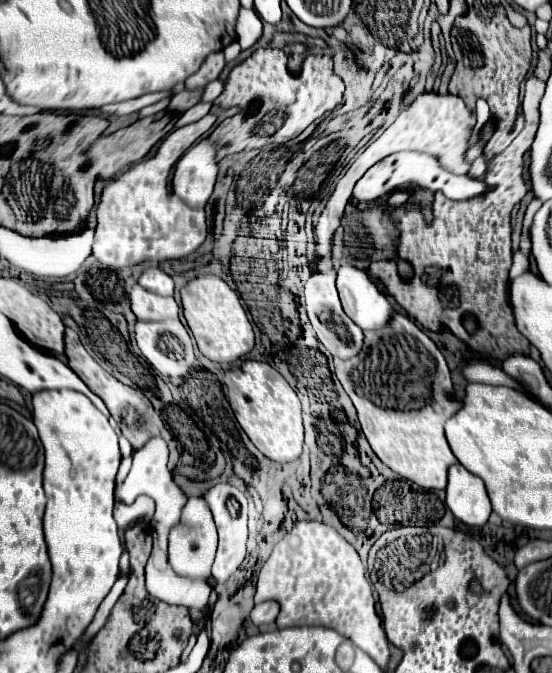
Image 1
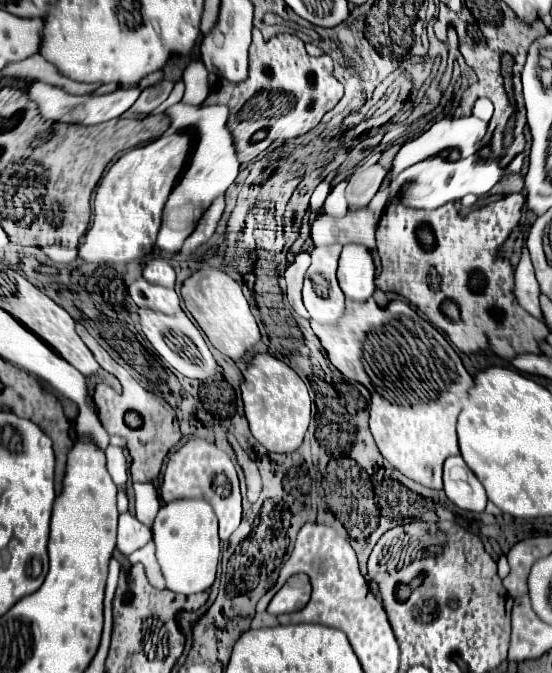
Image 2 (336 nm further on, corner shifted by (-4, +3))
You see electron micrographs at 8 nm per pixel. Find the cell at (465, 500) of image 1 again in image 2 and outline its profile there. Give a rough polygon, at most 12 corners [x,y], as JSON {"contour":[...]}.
{"contour":[[462,456],[444,462],[444,492],[462,510],[484,512],[486,490]]}

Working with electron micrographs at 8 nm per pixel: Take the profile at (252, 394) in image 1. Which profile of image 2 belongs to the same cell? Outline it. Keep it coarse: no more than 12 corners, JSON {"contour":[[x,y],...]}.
{"contour":[[272,354],[242,374],[252,436],[294,452],[312,416],[306,384]]}

